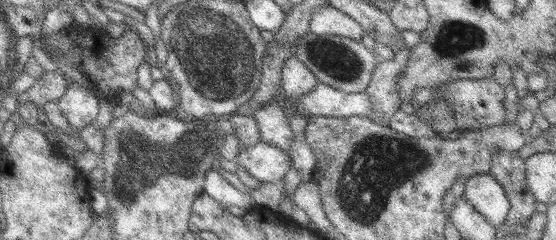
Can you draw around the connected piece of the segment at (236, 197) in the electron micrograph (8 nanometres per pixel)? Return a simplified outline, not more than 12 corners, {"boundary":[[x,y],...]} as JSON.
{"boundary":[[208,171],[203,192],[224,207],[245,211],[256,203],[218,171]]}

